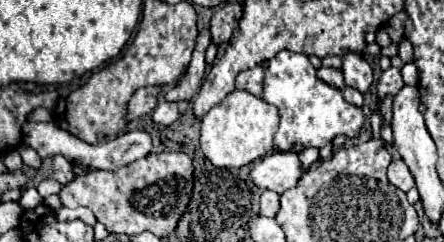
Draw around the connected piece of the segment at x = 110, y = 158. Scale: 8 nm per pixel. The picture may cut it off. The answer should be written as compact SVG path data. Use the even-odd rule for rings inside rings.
M26 122L22 128L22 134L24 134L24 142L30 144L42 158L62 154L62 156L66 156L68 162L84 164L84 166L90 166L96 170L118 170L120 166L126 166L126 164L140 160L140 158L146 158L148 152L152 150L150 136L142 130L124 132L124 134L118 134L114 140L108 140L104 144L94 144L94 146L86 144L80 138L72 136L70 132L58 128L54 122Z

